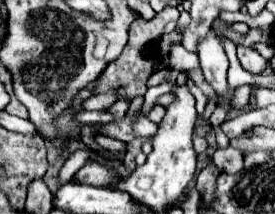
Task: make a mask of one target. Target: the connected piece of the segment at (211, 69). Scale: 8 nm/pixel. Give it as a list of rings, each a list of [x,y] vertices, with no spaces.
[[[207,35],[199,47],[197,55],[201,61],[201,71],[205,75],[205,81],[213,87],[213,91],[219,97],[225,97],[229,93],[229,83],[227,83],[227,69],[229,69],[229,59],[215,35]]]

